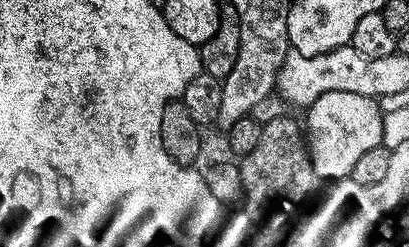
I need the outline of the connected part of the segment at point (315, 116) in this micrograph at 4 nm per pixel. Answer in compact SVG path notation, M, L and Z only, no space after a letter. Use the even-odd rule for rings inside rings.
M324 92L305 111L304 133L308 139L315 179L346 180L352 164L363 152L382 145L383 109L379 99L356 96L356 92Z

